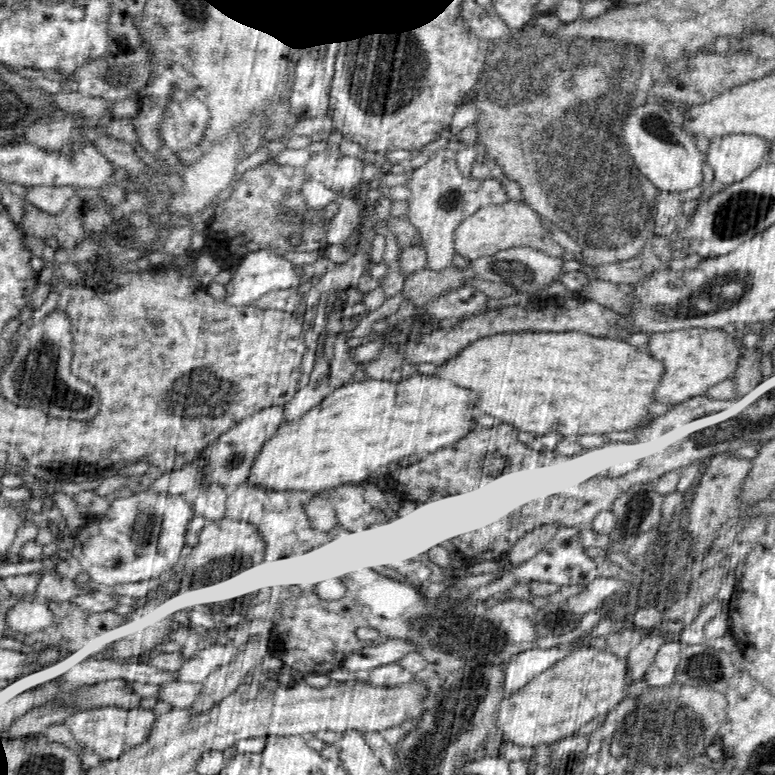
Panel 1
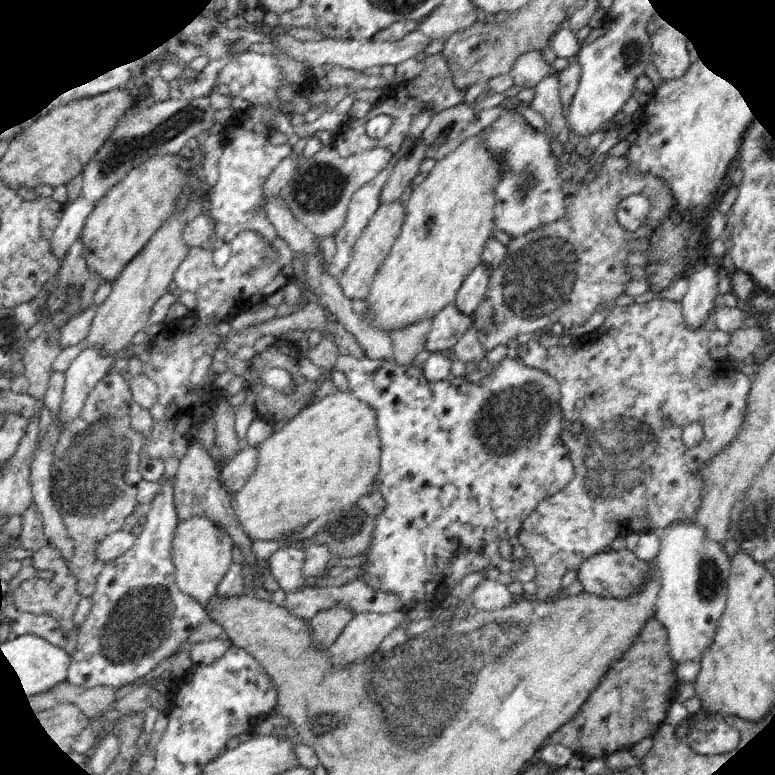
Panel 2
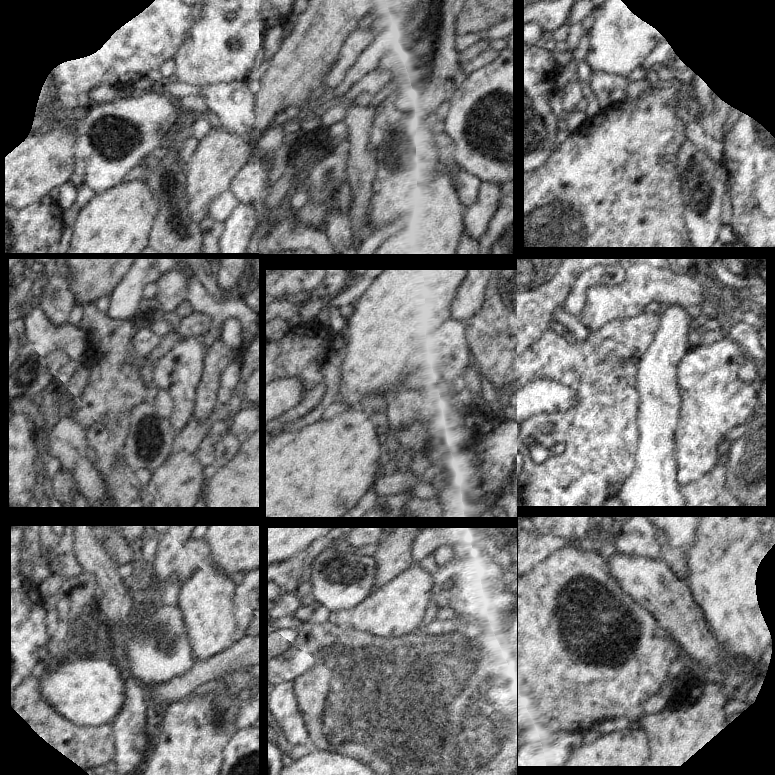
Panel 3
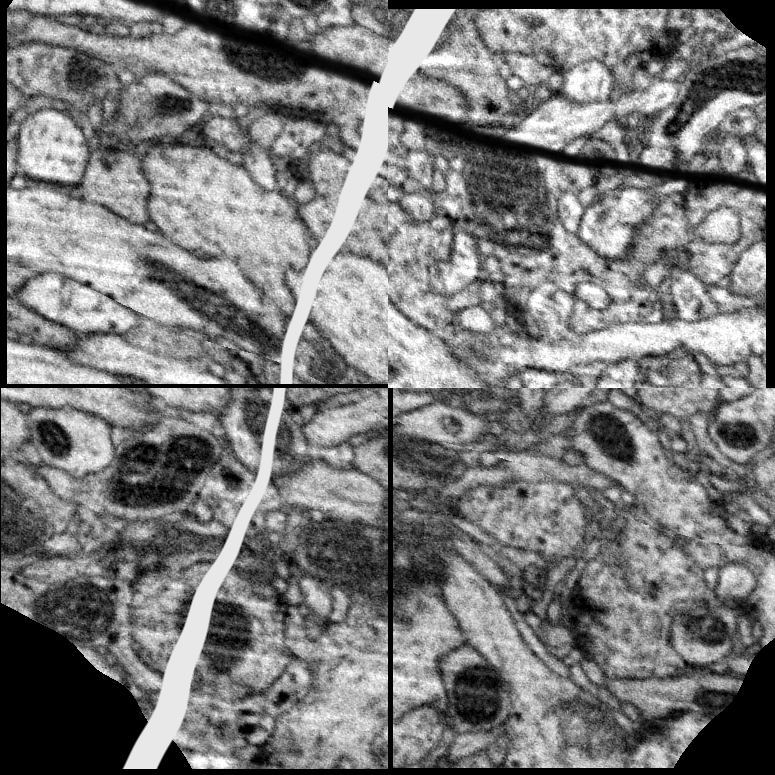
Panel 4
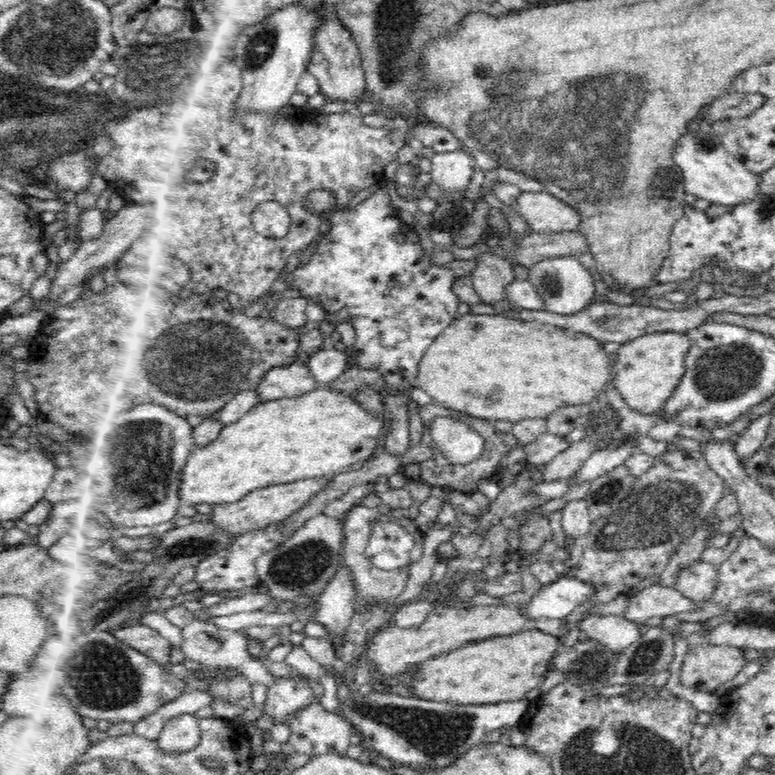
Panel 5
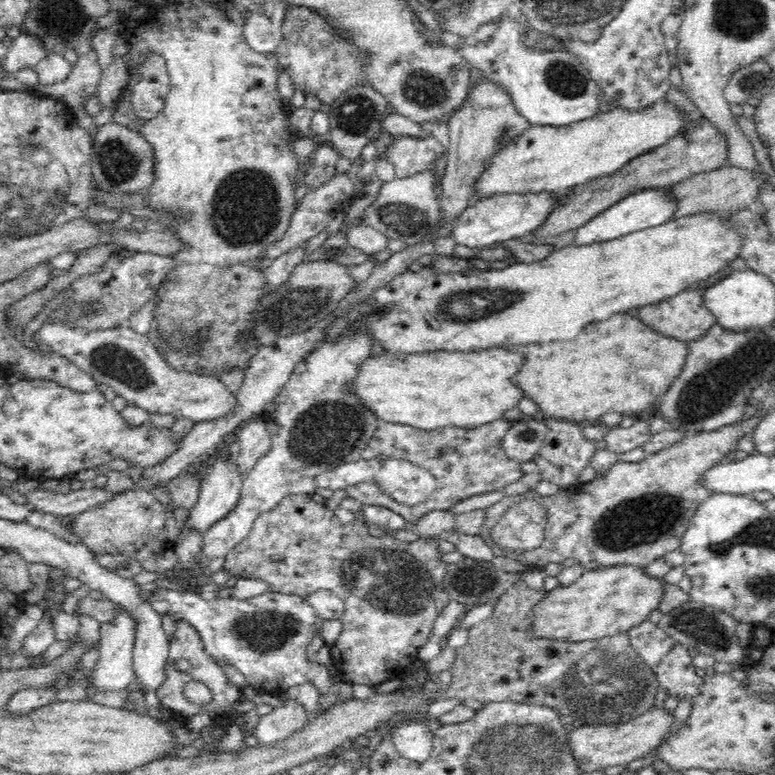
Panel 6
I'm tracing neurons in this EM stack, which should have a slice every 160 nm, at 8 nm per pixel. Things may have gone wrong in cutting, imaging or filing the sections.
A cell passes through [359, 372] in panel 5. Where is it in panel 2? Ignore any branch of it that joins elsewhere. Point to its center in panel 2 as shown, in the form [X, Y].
[409, 341]

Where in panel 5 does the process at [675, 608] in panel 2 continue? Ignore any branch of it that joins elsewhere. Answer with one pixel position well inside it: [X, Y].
[273, 56]

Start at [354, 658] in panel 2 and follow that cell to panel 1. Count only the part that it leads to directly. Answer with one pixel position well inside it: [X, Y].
[495, 229]

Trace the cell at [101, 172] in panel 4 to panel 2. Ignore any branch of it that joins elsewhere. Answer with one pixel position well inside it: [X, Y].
[201, 550]

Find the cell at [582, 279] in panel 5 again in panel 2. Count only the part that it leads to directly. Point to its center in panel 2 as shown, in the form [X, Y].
[285, 565]

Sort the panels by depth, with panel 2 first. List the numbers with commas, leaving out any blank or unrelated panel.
2, 5, 3, 1, 4, 6

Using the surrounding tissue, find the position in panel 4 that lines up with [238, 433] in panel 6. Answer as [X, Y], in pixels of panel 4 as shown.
[550, 399]

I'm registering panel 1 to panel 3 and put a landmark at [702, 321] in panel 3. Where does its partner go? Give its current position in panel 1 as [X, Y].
[108, 225]

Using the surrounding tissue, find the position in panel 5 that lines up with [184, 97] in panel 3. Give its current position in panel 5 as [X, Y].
[356, 722]

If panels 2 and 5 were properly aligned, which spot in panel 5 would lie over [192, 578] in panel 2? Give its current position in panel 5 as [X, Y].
[662, 366]

